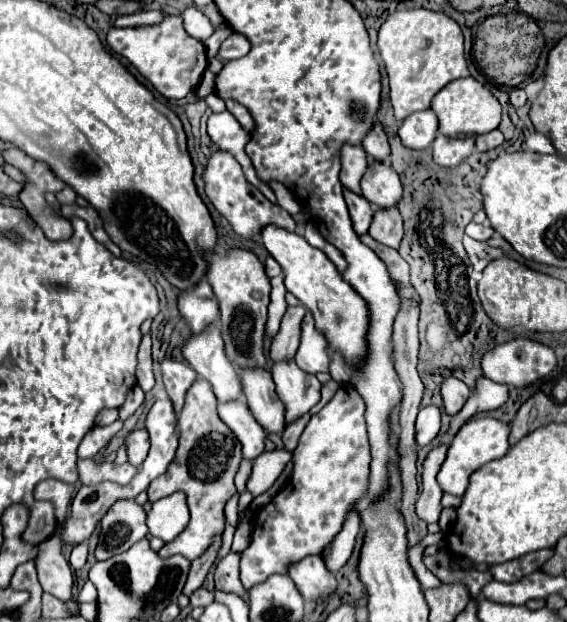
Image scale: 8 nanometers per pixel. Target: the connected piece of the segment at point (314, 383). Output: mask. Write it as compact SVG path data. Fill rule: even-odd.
M289 360L289 364L273 362L271 374L277 386L277 396L285 404L287 422L293 422L295 418L303 416L319 402L321 382L313 374L301 372L295 360Z

